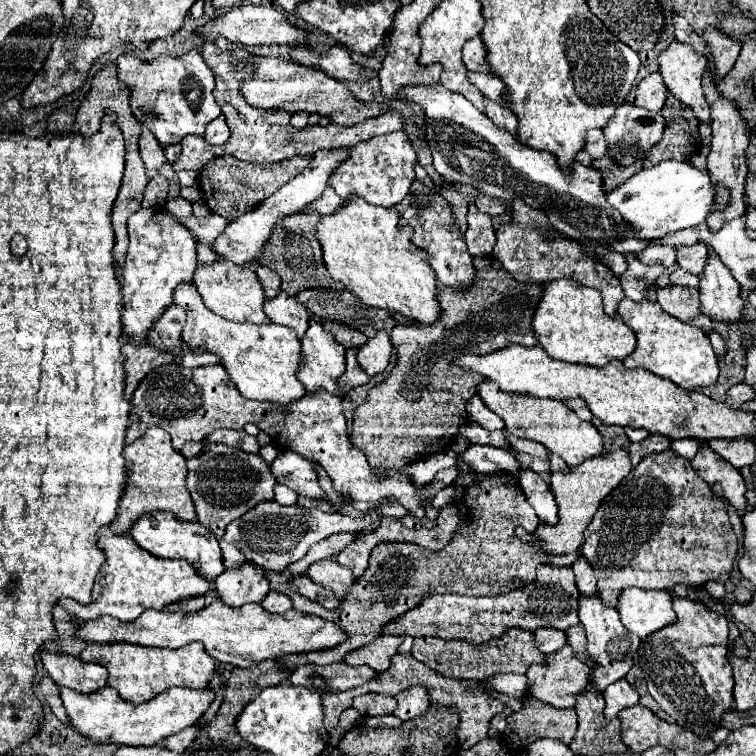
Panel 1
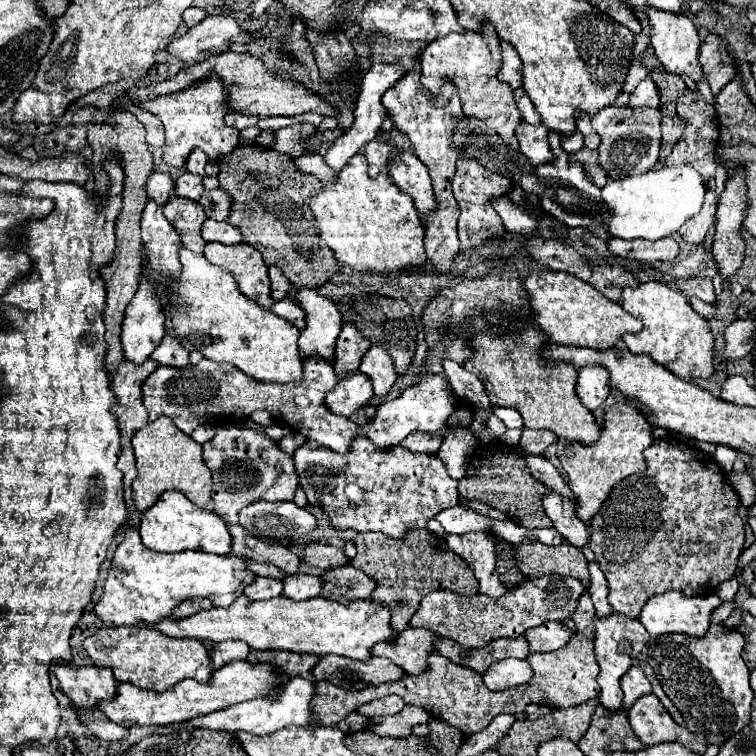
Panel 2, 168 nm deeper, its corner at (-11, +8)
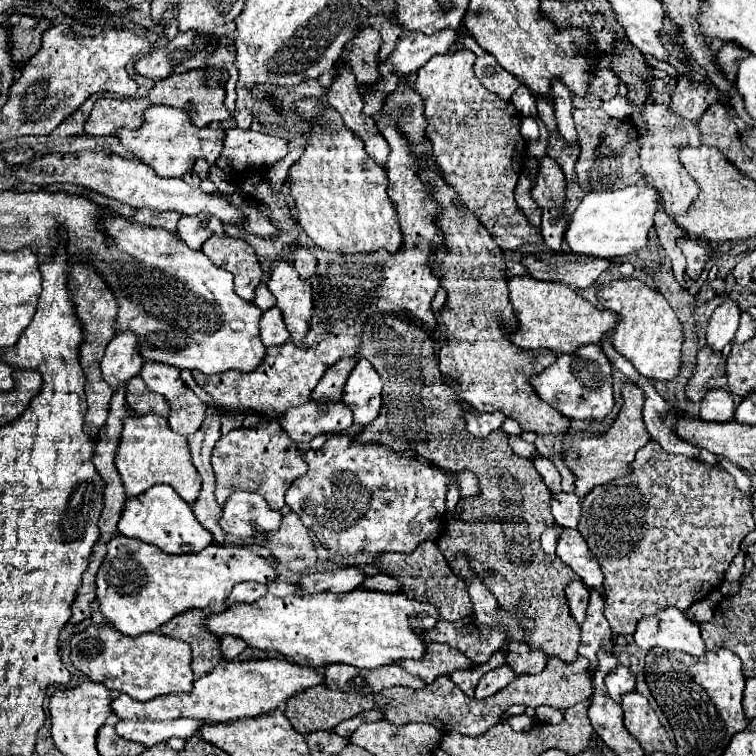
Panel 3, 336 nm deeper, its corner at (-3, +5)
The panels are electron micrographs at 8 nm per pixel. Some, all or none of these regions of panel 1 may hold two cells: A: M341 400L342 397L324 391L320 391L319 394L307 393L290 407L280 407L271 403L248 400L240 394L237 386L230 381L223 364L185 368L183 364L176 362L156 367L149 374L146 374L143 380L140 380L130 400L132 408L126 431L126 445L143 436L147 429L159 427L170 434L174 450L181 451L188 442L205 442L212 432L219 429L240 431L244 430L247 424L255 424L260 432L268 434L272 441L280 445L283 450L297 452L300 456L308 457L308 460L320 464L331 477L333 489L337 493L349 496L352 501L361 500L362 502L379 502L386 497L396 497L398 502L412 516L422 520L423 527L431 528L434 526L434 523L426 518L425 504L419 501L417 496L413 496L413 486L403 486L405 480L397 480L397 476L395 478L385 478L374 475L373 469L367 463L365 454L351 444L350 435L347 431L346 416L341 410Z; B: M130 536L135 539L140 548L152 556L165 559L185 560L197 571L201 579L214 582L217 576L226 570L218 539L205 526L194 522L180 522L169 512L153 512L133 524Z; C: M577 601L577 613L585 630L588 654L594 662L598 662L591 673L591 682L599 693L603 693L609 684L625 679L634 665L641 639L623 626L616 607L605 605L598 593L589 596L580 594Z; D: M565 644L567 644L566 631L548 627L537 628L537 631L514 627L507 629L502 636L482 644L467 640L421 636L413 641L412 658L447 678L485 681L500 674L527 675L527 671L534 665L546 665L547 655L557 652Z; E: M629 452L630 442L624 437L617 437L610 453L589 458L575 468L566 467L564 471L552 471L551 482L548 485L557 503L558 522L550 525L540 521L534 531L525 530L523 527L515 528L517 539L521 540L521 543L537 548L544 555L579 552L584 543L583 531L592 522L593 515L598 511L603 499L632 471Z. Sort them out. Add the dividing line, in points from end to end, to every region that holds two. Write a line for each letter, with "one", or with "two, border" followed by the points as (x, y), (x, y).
A: one
B: one
C: one
D: two, border (534, 631), (534, 642), (546, 655)
E: one

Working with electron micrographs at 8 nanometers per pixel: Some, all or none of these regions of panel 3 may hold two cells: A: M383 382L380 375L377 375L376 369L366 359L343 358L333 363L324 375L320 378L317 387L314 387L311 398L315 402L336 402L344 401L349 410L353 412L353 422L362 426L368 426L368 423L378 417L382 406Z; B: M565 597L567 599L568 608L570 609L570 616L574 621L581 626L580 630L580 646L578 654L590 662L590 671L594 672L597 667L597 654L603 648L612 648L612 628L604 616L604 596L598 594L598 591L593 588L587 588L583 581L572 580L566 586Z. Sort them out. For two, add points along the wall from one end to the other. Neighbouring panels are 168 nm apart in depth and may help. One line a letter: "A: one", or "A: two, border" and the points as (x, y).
A: two, border (357, 357), (343, 386), (341, 399)
B: two, border (589, 588), (585, 616), (581, 625)

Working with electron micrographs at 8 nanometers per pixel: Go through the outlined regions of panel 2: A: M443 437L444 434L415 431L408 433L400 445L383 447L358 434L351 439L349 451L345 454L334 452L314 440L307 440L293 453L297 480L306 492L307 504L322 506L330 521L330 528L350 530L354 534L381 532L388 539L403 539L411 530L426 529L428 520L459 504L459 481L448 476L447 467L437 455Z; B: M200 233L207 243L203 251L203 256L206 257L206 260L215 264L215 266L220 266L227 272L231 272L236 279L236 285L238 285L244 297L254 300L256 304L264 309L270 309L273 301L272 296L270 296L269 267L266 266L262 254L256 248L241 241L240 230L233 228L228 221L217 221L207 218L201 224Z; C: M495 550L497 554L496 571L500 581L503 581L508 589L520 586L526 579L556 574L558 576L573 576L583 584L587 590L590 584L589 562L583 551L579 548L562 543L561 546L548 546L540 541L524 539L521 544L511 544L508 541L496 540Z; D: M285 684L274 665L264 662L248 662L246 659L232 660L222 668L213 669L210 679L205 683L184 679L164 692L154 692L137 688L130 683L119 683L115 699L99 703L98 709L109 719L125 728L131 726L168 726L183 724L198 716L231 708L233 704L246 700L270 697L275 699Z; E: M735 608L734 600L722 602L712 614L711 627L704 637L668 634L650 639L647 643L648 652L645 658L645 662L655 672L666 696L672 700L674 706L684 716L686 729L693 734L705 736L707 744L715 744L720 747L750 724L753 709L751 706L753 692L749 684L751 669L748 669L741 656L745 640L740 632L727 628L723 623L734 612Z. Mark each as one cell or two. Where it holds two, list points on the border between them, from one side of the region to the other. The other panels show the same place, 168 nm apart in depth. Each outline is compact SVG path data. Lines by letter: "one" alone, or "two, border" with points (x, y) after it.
A: two, border (400, 445), (404, 445), (414, 452), (436, 453)
B: two, border (240, 241), (227, 244), (215, 240), (207, 243)
C: two, border (513, 544), (510, 550), (514, 567), (527, 578)
D: one
E: one

